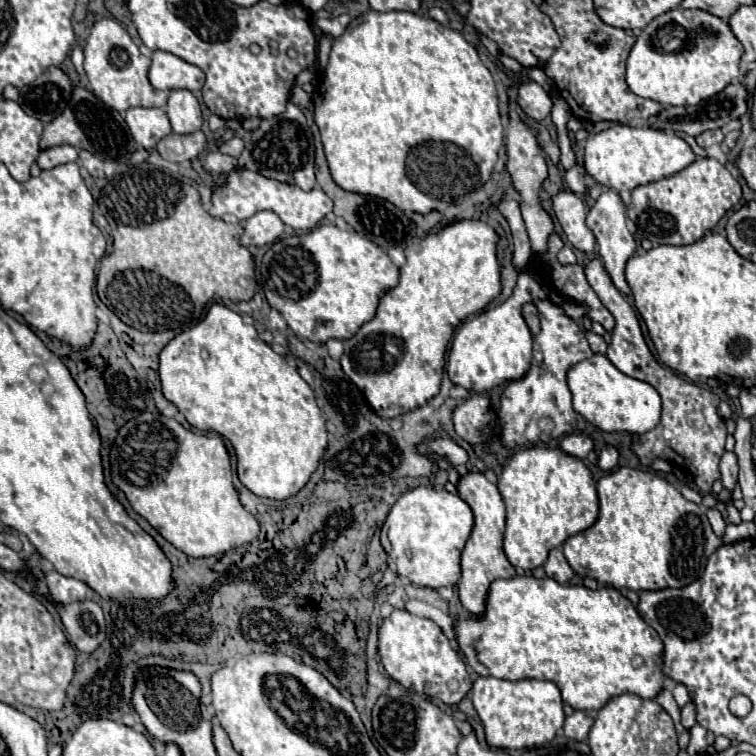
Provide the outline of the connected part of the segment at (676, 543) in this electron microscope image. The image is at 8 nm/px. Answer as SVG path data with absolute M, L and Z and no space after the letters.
M621 467L599 479L599 517L589 529L569 537L563 553L581 577L631 591L685 587L703 575L707 559L723 545L699 505L687 501L657 473Z

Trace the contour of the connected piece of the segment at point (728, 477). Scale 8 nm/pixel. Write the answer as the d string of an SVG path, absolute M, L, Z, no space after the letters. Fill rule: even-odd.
M725 451L723 457L721 457L721 463L719 463L719 471L721 471L721 481L725 485L725 489L731 489L735 487L737 483L737 473L739 473L739 465L737 465L737 457L733 451Z

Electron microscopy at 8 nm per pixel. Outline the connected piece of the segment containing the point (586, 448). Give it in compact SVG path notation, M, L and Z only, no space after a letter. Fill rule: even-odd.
M571 433L565 435L561 441L561 449L569 455L575 455L579 459L585 459L587 453L593 449L593 441L585 433Z

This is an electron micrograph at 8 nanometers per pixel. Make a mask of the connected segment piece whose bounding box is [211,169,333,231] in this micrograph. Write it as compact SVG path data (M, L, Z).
M233 169L233 171L229 171L229 181L225 185L213 187L213 207L211 207L213 217L233 215L239 221L245 221L251 215L265 211L265 209L275 211L285 225L289 225L297 231L309 231L327 213L333 211L333 201L323 193L321 187L315 187L311 191L303 191L297 185L279 183L279 181L267 179L267 177L263 177L255 171L249 171L249 169Z

